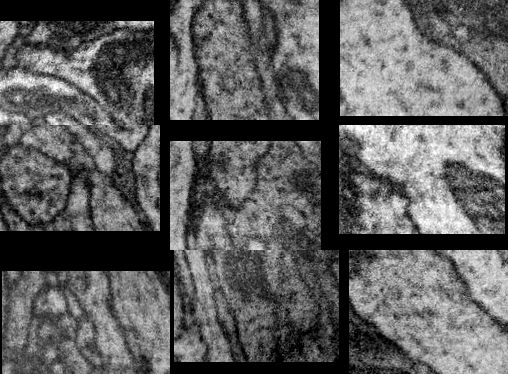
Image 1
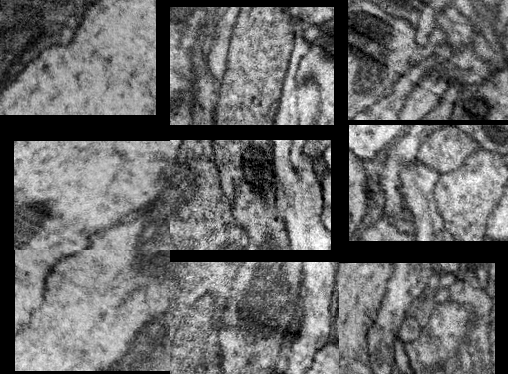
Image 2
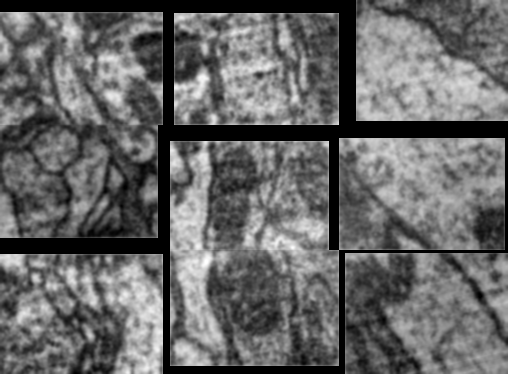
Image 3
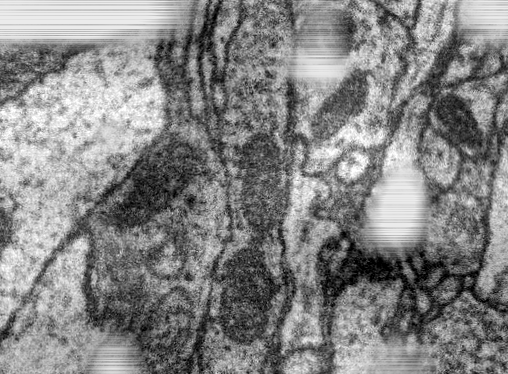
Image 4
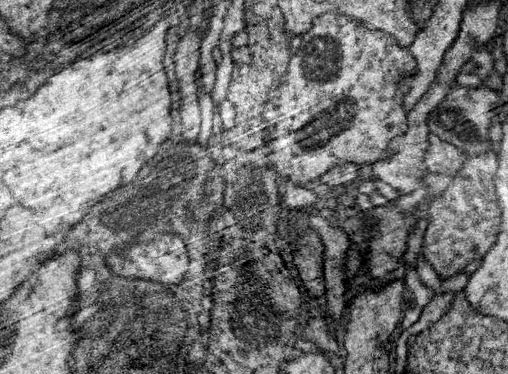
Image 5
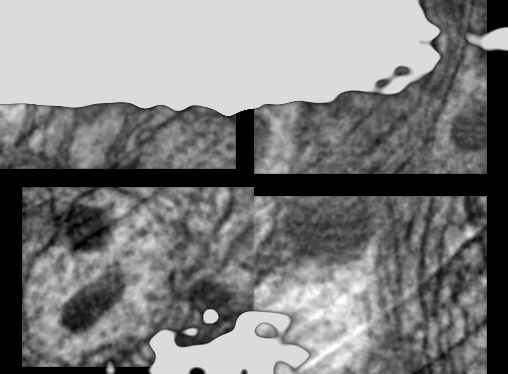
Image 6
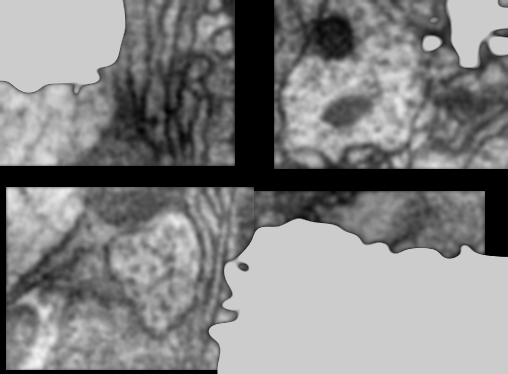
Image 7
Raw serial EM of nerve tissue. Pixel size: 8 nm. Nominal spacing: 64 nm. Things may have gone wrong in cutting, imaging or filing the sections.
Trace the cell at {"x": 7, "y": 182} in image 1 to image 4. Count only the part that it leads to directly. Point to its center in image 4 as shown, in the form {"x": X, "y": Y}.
{"x": 457, "y": 237}

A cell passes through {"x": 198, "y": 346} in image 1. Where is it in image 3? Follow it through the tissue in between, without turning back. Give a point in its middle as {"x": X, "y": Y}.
{"x": 187, "y": 355}

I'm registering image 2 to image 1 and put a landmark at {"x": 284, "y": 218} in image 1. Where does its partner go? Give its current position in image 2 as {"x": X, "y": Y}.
{"x": 199, "y": 223}

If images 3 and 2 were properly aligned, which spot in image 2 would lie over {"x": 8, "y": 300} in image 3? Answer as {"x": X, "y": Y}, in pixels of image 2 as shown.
{"x": 473, "y": 310}

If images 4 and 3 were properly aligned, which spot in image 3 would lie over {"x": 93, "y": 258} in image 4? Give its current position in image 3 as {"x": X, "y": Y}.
{"x": 417, "y": 261}

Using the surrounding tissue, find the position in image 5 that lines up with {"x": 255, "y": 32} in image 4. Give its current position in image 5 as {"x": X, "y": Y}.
{"x": 258, "y": 44}

